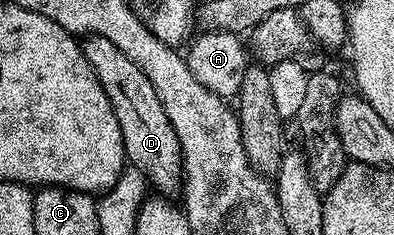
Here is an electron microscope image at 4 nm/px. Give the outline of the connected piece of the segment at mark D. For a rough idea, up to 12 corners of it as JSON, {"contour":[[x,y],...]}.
{"contour":[[103,35],[80,42],[158,194],[182,192],[179,139],[151,79]]}

